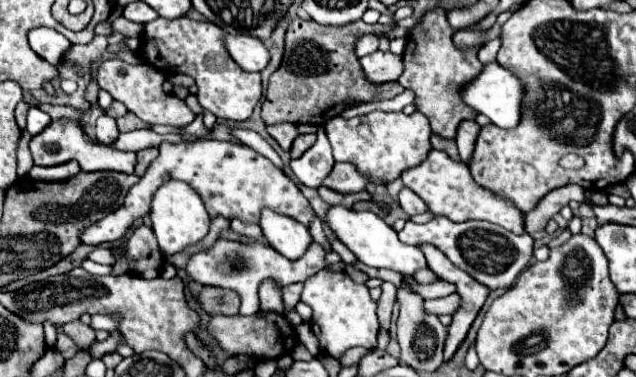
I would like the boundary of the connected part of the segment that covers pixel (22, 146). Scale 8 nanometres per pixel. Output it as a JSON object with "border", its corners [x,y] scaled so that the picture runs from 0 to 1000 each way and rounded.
{"border":[[[35,347],[35,363],[28,374],[28,469],[38,469],[53,438],[50,416],[47,416],[47,395],[44,395],[47,369],[50,369],[50,358],[44,347]]]}

